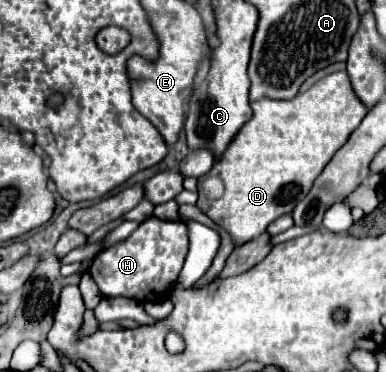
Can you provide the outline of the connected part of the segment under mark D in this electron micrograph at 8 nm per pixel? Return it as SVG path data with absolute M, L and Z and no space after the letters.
M346 70L324 76L306 92L296 94L292 100L262 98L258 102L252 102L252 110L252 120L242 126L242 130L236 134L222 158L214 162L212 172L198 179L198 206L218 226L232 234L236 246L266 232L270 222L294 210L294 206L310 192L314 180L330 162L334 152L348 140L348 136L358 128L358 124L368 112L368 108L350 90Z

